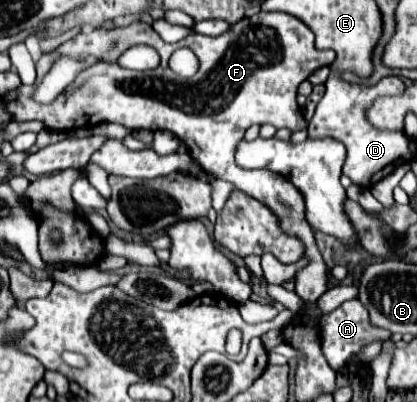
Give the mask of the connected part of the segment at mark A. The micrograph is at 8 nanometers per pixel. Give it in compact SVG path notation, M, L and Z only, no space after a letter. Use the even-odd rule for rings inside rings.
M354 298L350 302L344 302L342 306L338 306L330 314L324 314L320 318L320 332L322 332L322 352L324 352L324 358L330 364L330 368L336 370L336 372L342 370L344 362L350 362L350 358L354 354L358 354L362 346L366 346L366 344L370 344L374 340L386 340L388 338L386 330L374 328L370 324L366 308L362 306L362 302L358 298Z

